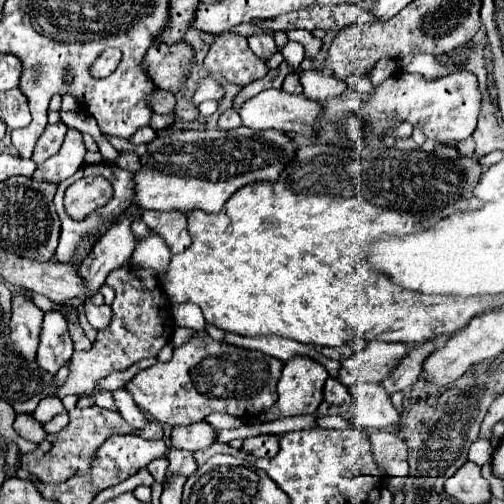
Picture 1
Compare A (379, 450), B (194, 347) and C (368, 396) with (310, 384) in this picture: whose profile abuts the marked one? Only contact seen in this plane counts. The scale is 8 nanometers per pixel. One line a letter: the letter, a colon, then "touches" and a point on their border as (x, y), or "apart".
A: apart
B: touches (276, 392)
C: apart

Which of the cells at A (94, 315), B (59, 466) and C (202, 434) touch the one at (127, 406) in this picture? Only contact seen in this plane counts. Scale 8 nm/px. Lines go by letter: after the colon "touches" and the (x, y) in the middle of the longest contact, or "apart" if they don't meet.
A: apart
B: touches (129, 422)
C: apart

